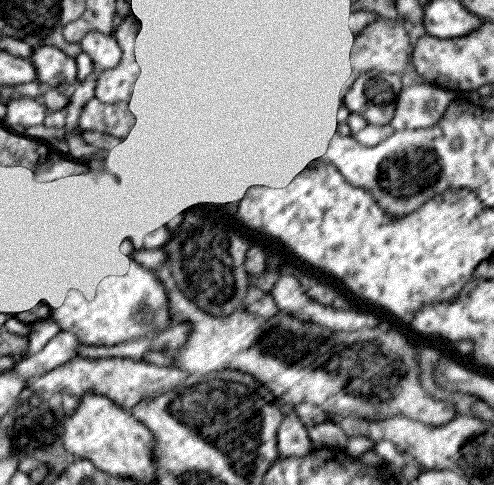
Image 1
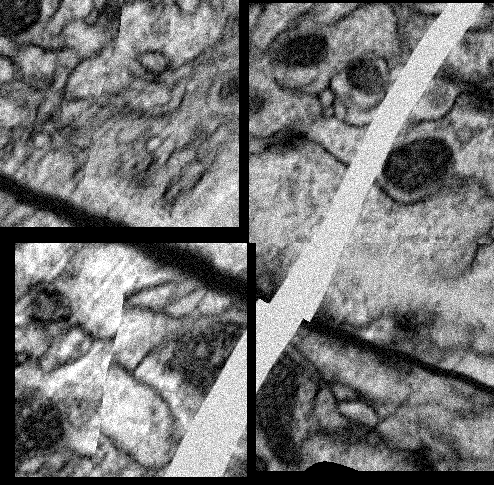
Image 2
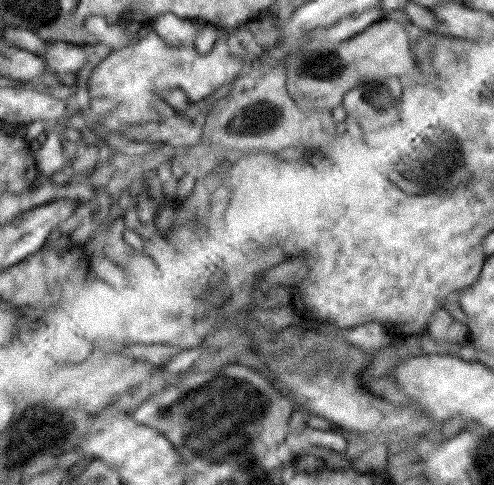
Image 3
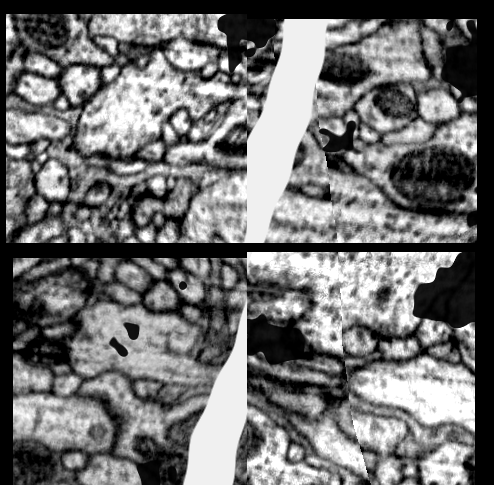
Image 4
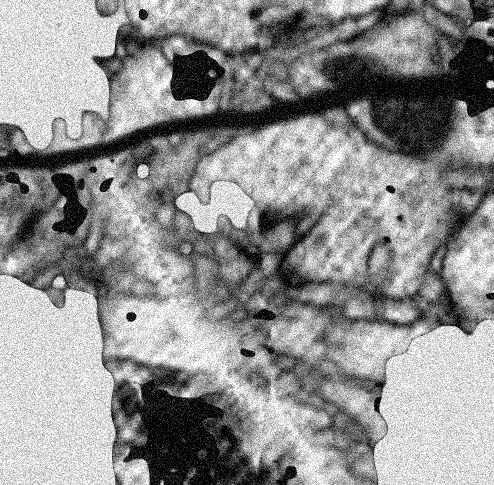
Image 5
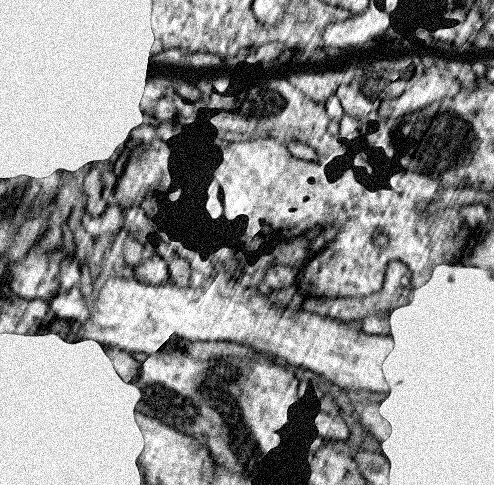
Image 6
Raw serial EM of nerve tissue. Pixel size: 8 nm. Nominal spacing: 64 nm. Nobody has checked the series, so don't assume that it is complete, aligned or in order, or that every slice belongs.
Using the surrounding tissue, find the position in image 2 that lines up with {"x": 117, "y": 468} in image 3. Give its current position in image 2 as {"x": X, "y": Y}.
{"x": 113, "y": 433}

